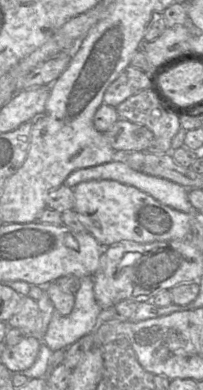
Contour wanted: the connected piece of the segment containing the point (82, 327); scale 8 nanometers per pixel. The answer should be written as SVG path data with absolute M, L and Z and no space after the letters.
M93 276L81 278L79 290L74 294L73 310L67 316L57 310L52 313L42 342L53 352L66 349L83 336L93 332L102 310L94 295Z

